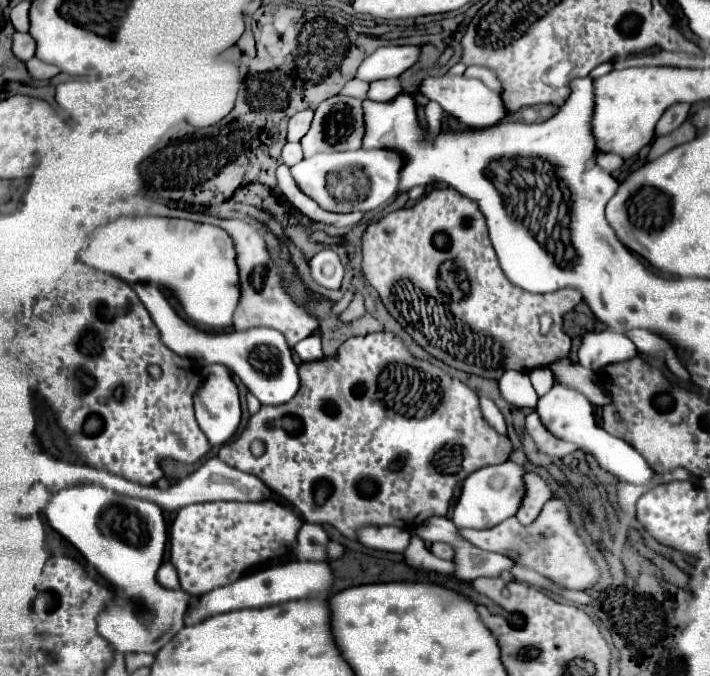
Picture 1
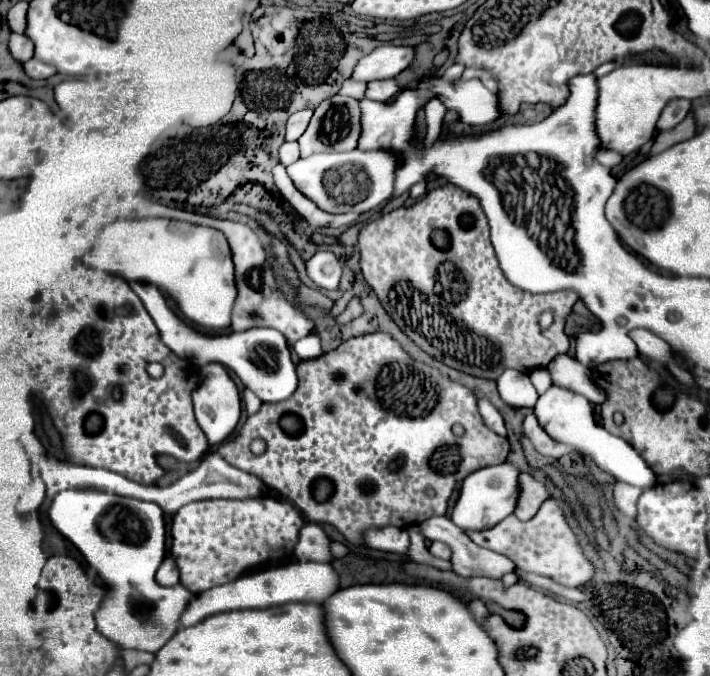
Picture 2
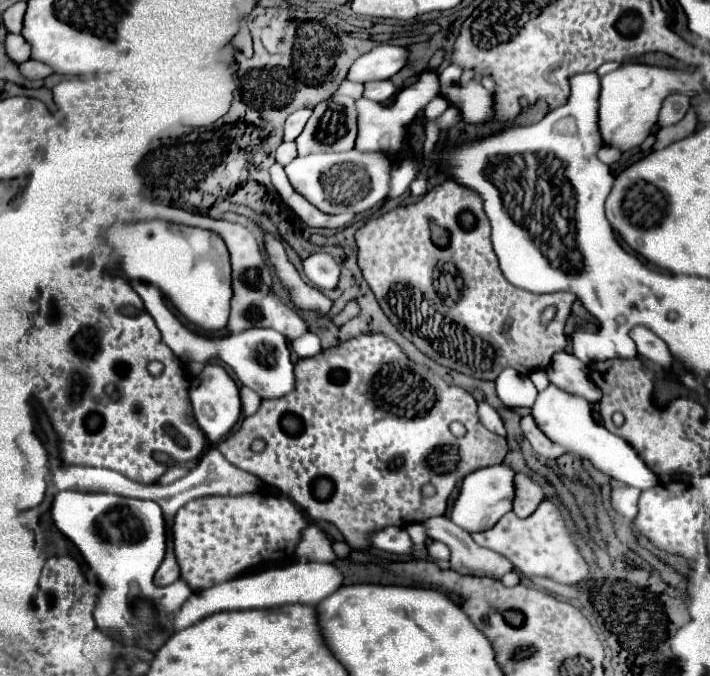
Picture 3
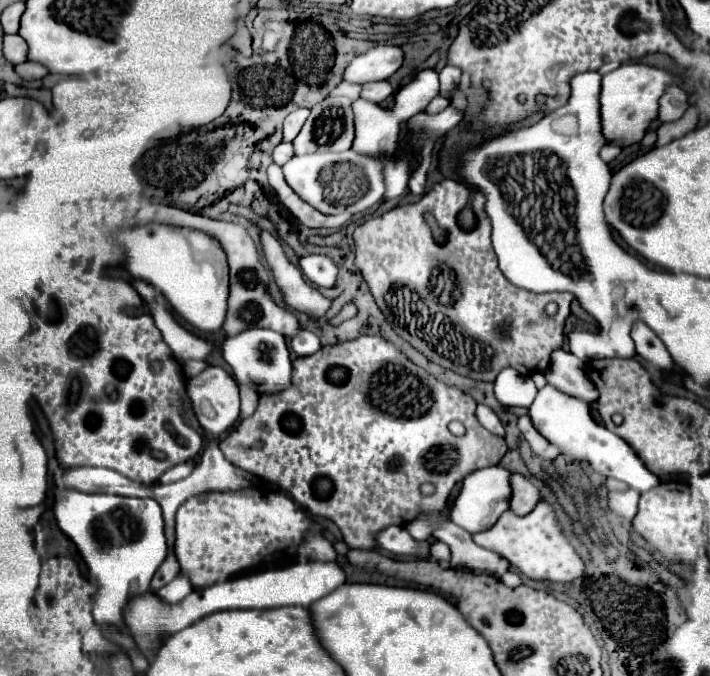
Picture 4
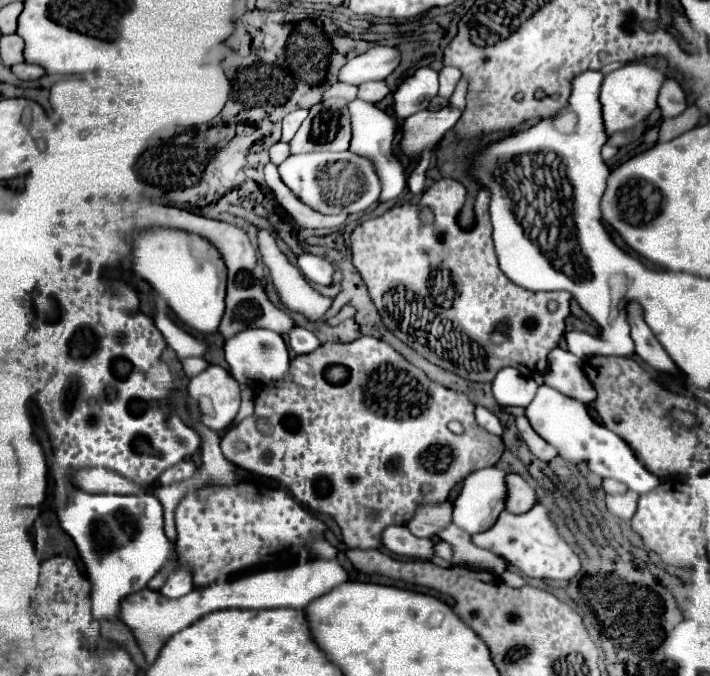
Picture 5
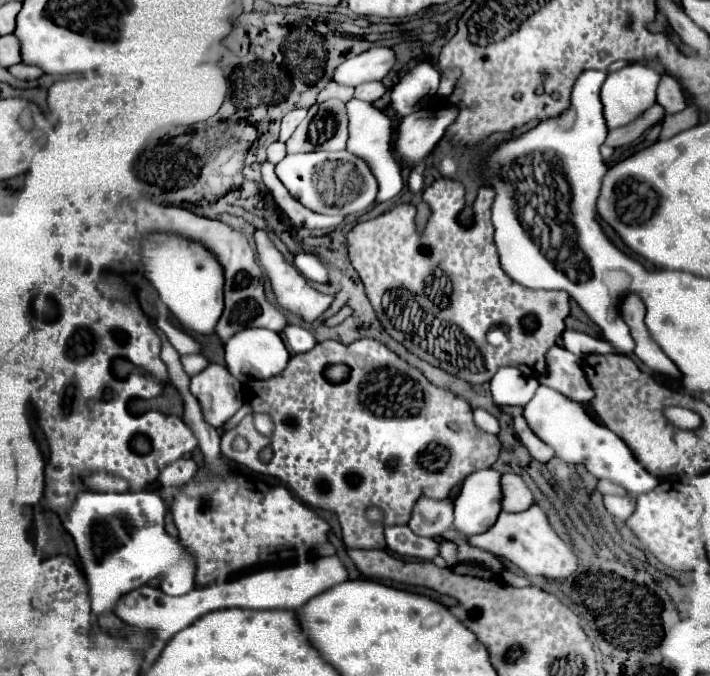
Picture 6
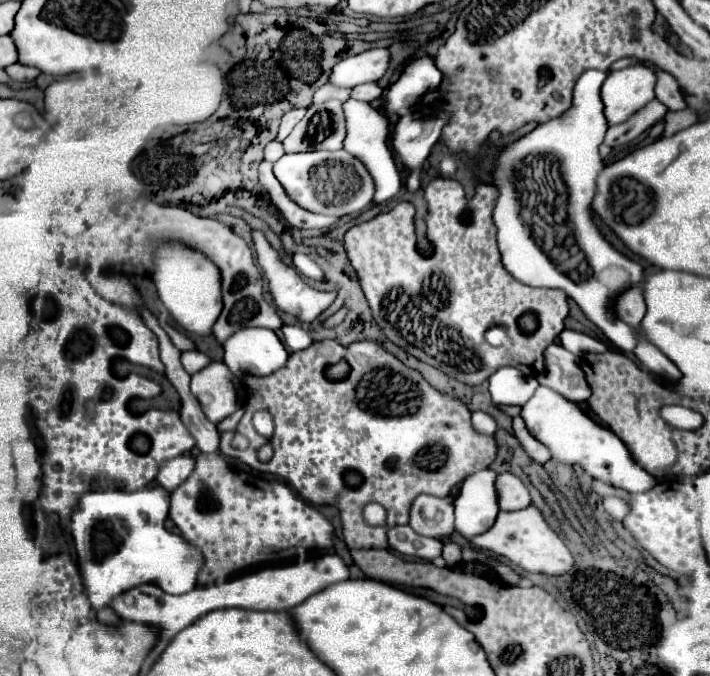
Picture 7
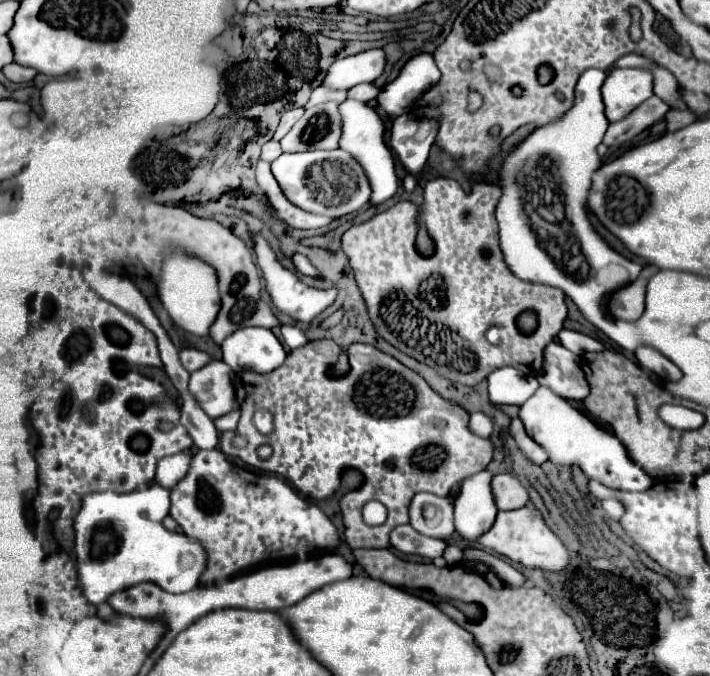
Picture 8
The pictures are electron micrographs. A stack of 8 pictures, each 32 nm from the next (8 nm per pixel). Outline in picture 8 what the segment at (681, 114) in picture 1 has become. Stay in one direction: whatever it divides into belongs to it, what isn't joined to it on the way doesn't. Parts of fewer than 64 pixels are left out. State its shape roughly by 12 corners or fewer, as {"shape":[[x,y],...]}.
{"shape":[[638,54],[614,66],[636,66],[652,72],[654,94],[674,108],[684,108],[678,80],[668,68]]}

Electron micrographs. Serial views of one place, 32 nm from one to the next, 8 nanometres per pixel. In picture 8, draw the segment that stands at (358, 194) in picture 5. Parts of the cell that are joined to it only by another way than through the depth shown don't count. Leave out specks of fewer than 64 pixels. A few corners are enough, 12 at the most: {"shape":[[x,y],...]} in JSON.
{"shape":[[342,150],[282,154],[272,176],[294,206],[342,218],[370,200]]}

